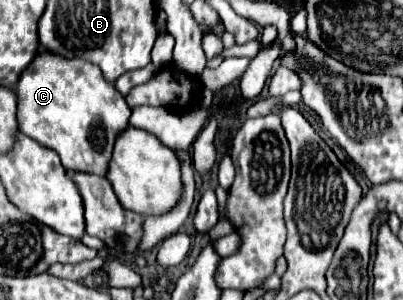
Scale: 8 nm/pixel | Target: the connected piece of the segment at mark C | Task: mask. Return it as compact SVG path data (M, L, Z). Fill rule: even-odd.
M37 54L37 58L29 64L29 68L21 74L17 82L17 118L23 134L39 142L41 146L49 146L55 150L63 162L63 166L71 172L87 172L105 176L109 170L109 160L113 154L113 144L117 136L129 126L131 108L125 104L125 98L117 92L117 88L107 82L101 74L101 68L89 64L87 60L67 60L57 54Z

